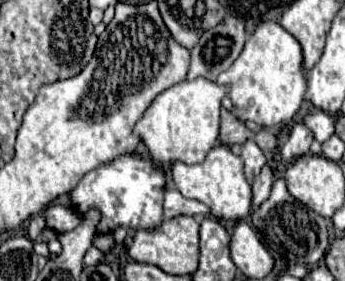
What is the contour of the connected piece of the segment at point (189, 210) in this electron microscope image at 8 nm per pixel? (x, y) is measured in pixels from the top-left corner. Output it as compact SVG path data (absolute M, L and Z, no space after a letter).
M167 189L165 199L163 199L163 219L173 219L179 215L205 217L209 215L209 207L199 201L185 199L177 189Z

